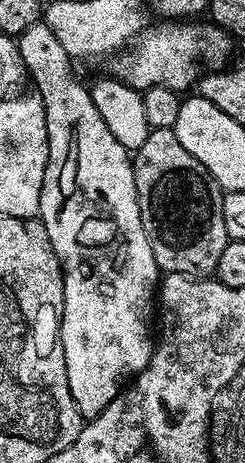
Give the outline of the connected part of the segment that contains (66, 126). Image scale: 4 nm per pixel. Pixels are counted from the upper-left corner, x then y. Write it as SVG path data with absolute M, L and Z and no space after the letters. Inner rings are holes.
M39 21L33 24L33 28L25 28L17 36L19 43L19 55L23 61L23 67L27 69L30 81L35 81L34 93L38 94L43 101L45 108L45 128L49 132L49 160L45 164L45 180L41 184L41 208L38 219L43 223L45 232L49 232L49 240L53 244L53 252L59 257L59 265L63 268L63 321L59 323L59 339L63 345L63 355L65 356L65 368L69 376L69 392L77 404L80 414L84 419L90 420L109 405L116 398L120 390L124 389L134 379L136 374L140 374L146 368L151 359L153 349L153 322L151 326L151 313L157 310L157 291L161 281L161 271L157 260L153 260L153 248L149 244L149 236L141 224L141 208L137 204L137 188L133 180L132 155L113 137L113 132L105 125L105 120L101 120L101 112L97 112L97 104L93 104L90 89L86 85L82 86L77 79L71 75L71 65L73 59L71 55L61 48L57 36L47 27L46 21Z

